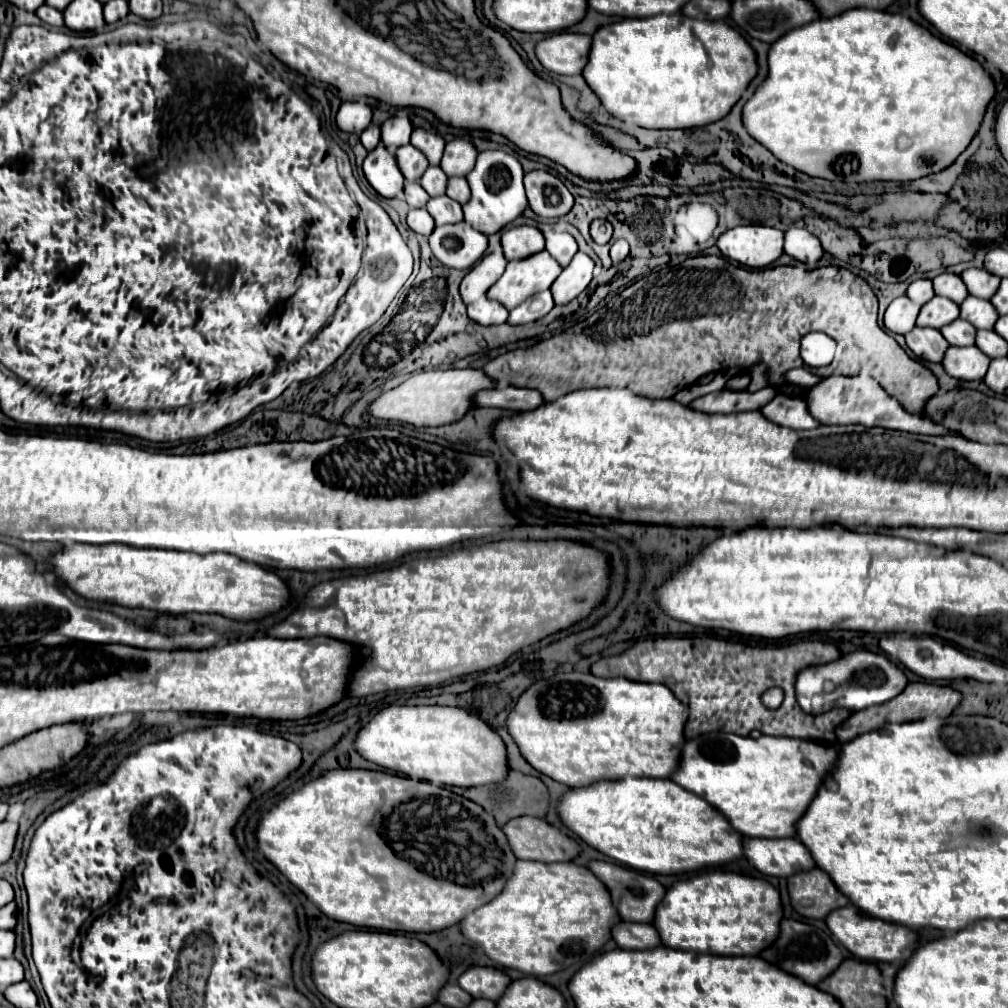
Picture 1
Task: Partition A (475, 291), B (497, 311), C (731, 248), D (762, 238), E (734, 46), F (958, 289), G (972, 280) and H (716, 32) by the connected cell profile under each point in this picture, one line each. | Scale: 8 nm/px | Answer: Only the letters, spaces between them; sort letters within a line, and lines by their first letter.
A
B
C D
E H
F
G

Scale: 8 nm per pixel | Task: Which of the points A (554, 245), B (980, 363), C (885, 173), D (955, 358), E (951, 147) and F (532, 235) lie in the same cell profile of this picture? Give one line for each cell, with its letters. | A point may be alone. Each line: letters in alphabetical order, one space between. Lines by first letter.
A
B D
C E
F

